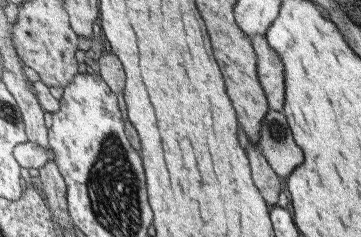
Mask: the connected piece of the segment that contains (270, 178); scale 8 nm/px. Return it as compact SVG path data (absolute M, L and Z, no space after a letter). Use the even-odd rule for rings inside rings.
M248 142L245 145L245 153L247 153L247 159L249 159L251 179L253 179L255 187L259 189L259 193L267 201L267 205L275 205L277 195L281 191L278 176L270 168L264 155L259 152L253 142Z

